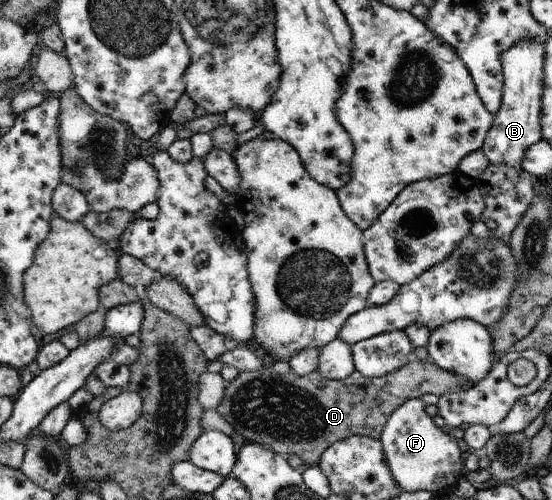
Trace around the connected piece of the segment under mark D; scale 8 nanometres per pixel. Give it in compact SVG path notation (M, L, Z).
M415 356L402 368L390 372L386 376L366 378L358 371L352 372L348 378L340 381L321 377L318 369L309 376L298 376L290 371L286 374L275 373L271 366L252 372L240 372L240 376L227 383L222 402L216 406L216 412L249 443L256 443L287 457L297 455L310 467L318 466L320 456L329 446L352 435L364 435L380 440L383 428L394 411L410 399L419 399L424 394L441 397L444 394L468 390L474 386L472 382L460 378L458 374L450 374L440 366L431 362L422 362Z

